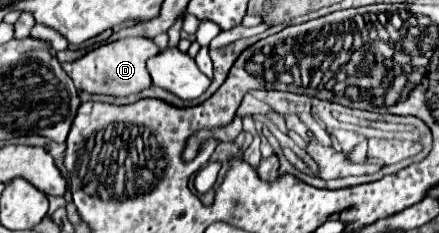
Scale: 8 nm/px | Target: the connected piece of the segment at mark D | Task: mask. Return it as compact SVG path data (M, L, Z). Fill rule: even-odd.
M126 37L106 45L96 47L94 51L86 53L84 57L64 63L62 69L70 75L78 91L96 93L96 95L114 95L114 97L128 97L132 93L140 93L152 85L150 75L146 71L146 61L152 55L158 55L160 49L152 39L144 37Z

